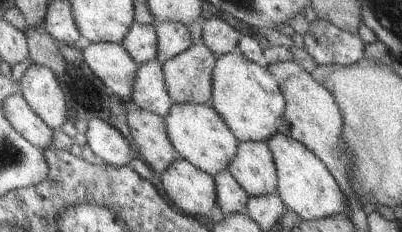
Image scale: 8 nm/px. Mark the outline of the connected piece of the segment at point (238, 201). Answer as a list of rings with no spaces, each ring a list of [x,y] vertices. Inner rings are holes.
[[[228,170],[221,172],[215,177],[215,188],[217,196],[217,206],[225,216],[241,213],[247,202],[250,200],[249,194],[241,188],[239,182],[231,176]]]

